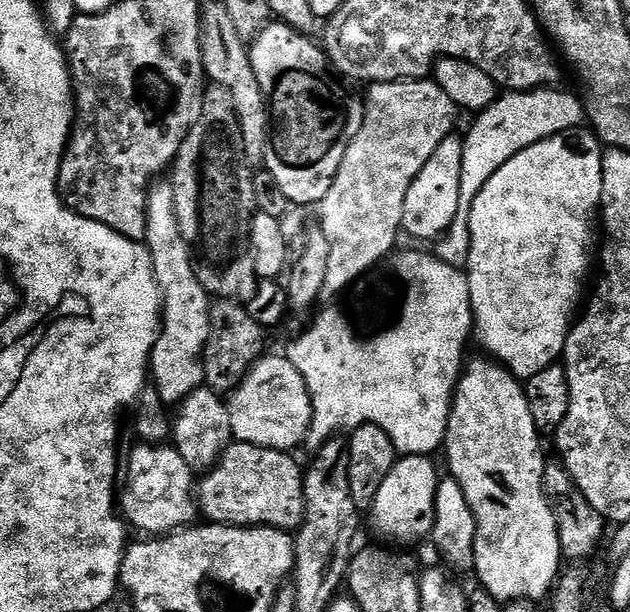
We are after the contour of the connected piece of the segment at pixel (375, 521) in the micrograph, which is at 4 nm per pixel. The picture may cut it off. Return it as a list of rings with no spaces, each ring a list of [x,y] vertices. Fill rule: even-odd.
[[[408,454],[400,457],[395,466],[385,476],[385,481],[381,483],[381,488],[377,492],[377,500],[373,500],[369,517],[371,517],[371,526],[384,538],[384,543],[394,544],[399,548],[411,548],[414,542],[430,539],[433,520],[435,519],[435,501],[437,500],[437,488],[441,471],[431,463],[430,457],[422,454]]]

